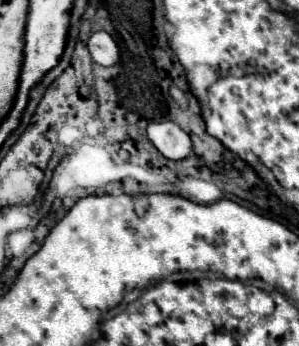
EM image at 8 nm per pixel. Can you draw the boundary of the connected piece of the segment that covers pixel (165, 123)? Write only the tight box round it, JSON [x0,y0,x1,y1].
[147,117,191,161]

